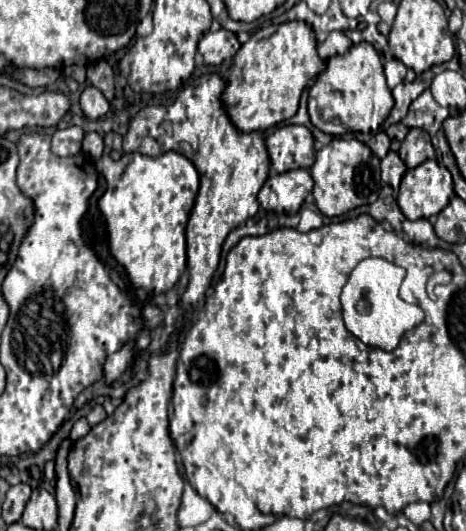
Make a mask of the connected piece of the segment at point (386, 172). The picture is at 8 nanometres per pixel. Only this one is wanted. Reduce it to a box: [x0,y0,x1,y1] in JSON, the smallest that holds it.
[380,150,407,193]

